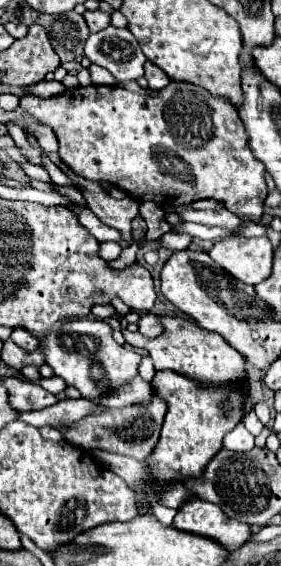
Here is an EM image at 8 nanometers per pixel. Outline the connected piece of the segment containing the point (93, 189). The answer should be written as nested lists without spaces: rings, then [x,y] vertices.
[[[60,163],[60,165],[64,167],[64,173],[66,173],[76,185],[82,187],[82,193],[84,193],[84,197],[86,197],[86,201],[88,201],[90,211],[92,211],[102,223],[106,223],[106,225],[122,231],[124,241],[127,242],[128,245],[131,245],[133,242],[131,223],[132,219],[138,215],[138,205],[140,205],[140,201],[136,201],[136,199],[132,199],[132,197],[126,197],[126,199],[118,201],[118,199],[110,197],[98,183],[88,181],[88,179],[82,179],[82,177],[70,173],[70,169],[68,169],[64,163]]]

